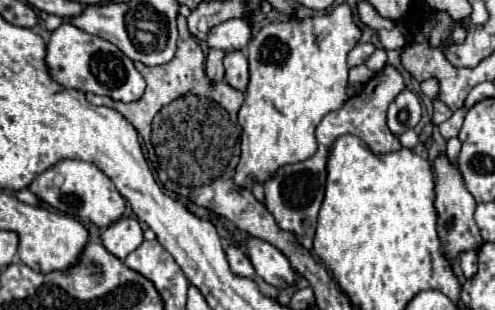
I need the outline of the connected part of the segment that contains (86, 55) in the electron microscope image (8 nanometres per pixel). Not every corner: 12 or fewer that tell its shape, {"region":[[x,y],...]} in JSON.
{"region":[[62,22],[46,44],[64,88],[132,102],[144,78],[112,42]]}

